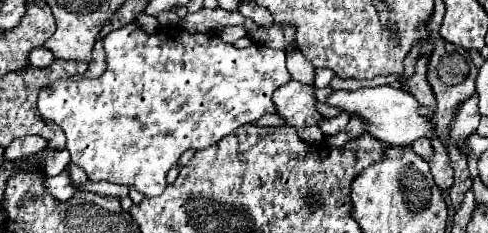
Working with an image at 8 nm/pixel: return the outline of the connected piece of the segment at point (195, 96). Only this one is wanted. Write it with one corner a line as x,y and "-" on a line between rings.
131,22
131,24
125,24
121,26
119,30
113,30
105,40
103,40
103,46
105,46
105,54
107,54
107,70
105,74
101,74
99,78
95,80
89,80
89,78
83,78
83,80
73,80
73,78
63,78
63,80
55,80
55,82
49,82
41,88
39,96
37,96
37,110
39,114
61,126
61,130
65,132
65,138
67,138
67,150
71,154
71,160
81,166
87,174
87,178
91,182
111,182
111,184
123,184
127,188
135,188
139,190
141,194
145,196
159,196
163,190
165,190
165,176
169,172
169,168
179,160
179,156
193,148
193,150
203,150
207,146
213,146
217,144
223,136
231,134
231,130
243,126
243,124
249,124
249,122
255,122
259,120
263,114
273,114
275,106
271,102
271,96
273,92
283,86
285,82
291,80
291,74
287,72
285,68
285,52
283,50
273,50
273,48
267,48
267,46
261,46
261,44
251,44
249,48
235,48
233,44
225,44
219,40
217,34
191,34
187,30
169,30
169,32
157,32
157,34
145,34
143,28
137,24
137,22

